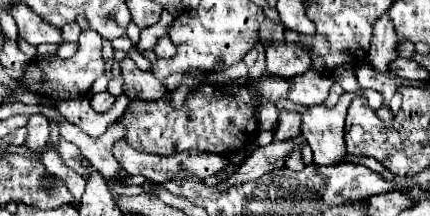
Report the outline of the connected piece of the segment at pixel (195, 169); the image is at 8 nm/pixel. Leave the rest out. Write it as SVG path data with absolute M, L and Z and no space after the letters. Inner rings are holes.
M124 139L116 141L112 147L114 157L118 159L118 163L122 165L122 169L128 171L128 175L144 175L154 183L162 183L162 181L170 181L174 177L210 177L220 173L222 169L228 167L228 157L218 157L216 153L198 153L198 151L184 151L184 153L176 153L170 157L158 157L158 155L148 155L148 153L140 153L136 149L132 149Z

